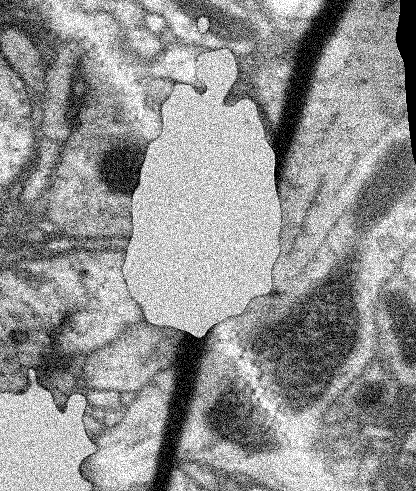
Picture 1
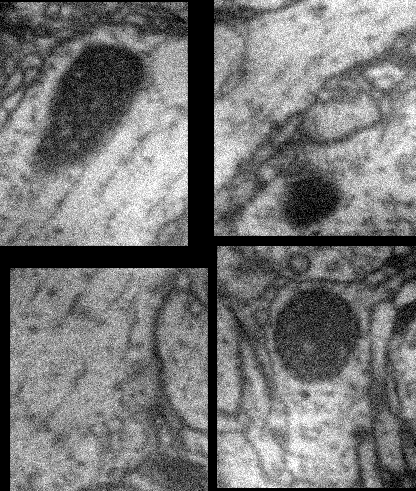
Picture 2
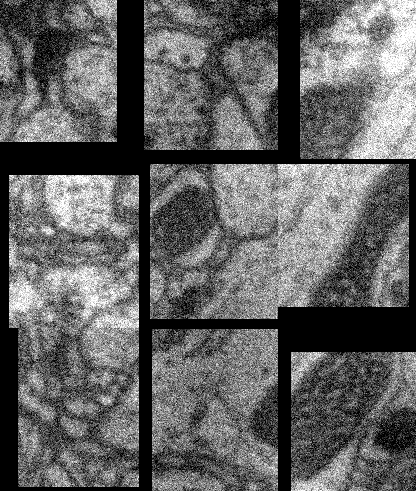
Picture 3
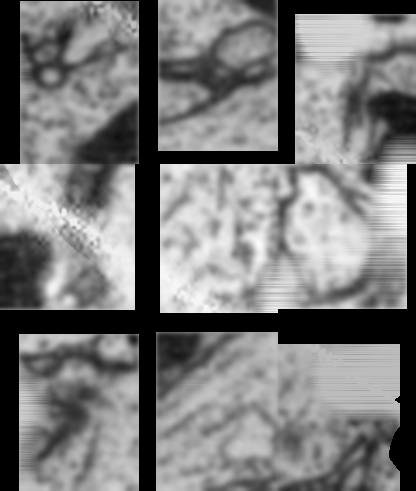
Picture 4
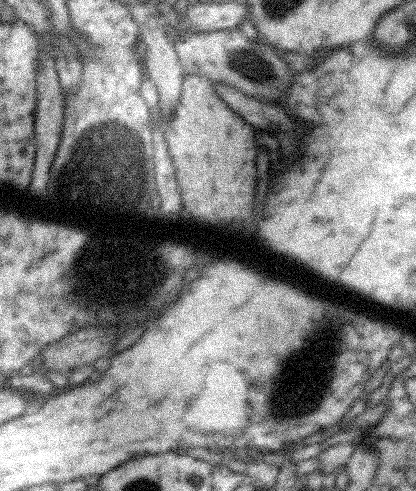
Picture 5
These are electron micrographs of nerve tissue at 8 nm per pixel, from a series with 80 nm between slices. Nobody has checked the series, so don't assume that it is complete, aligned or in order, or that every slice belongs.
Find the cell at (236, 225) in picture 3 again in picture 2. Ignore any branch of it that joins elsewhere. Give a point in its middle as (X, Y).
(201, 379)

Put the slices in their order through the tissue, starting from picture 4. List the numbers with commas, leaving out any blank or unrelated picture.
4, 5, 2, 1, 3

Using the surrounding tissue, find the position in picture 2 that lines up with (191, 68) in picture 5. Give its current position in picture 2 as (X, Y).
(232, 438)

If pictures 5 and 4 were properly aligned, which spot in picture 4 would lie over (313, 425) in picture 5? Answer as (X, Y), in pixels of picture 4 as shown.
(311, 481)

